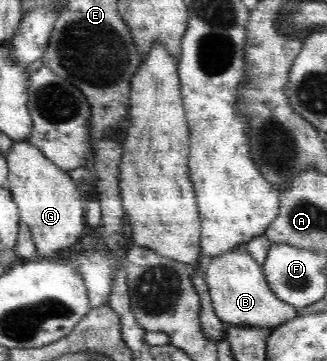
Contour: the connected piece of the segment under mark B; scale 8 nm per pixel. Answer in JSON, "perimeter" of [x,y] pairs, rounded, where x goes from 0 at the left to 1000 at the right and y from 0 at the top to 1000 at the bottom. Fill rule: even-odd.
{"perimeter":[[[740,679],[722,684],[716,695],[642,715],[642,734],[630,740],[621,767],[630,776],[661,873],[688,898],[740,906],[768,900],[835,914],[908,875],[911,856],[887,839],[865,837],[832,809],[804,742]]]}

